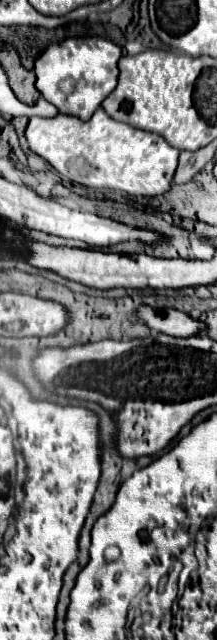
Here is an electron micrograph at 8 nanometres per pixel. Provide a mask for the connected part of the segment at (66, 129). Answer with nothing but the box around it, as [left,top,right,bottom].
[25,107,179,197]

